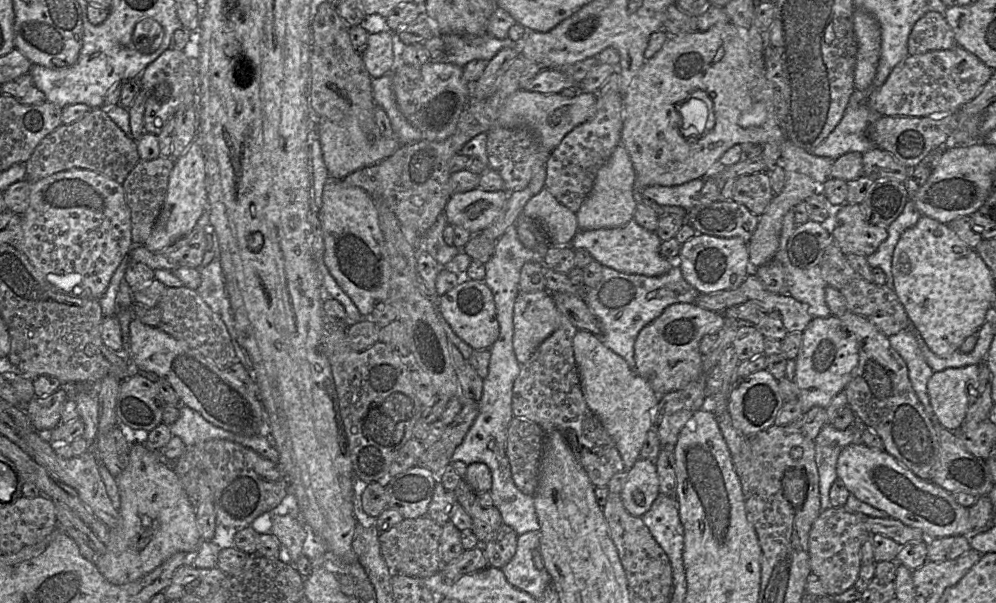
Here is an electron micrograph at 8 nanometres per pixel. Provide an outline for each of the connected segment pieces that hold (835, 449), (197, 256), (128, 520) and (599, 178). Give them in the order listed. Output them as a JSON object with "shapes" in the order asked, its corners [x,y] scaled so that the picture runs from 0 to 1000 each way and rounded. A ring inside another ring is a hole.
{"shapes":[[[[828,703],[816,731],[824,844],[827,846],[834,841],[832,814],[835,801],[841,794],[839,773],[842,753],[850,738],[862,735],[862,716],[857,705],[848,713],[841,713],[835,703]]],[[[196,376],[188,390],[161,418],[153,418],[145,406],[135,406],[130,433],[141,434],[154,448],[177,448],[182,443],[200,444],[207,418],[206,381]]],[[[133,735],[130,769],[115,791],[120,819],[120,867],[110,877],[106,919],[96,935],[99,949],[112,968],[140,962],[174,919],[195,915],[203,897],[196,839],[177,783],[157,748],[145,735]]],[[[620,240],[601,280],[595,310],[578,353],[581,381],[600,381],[628,375],[636,363],[641,337],[637,315],[638,282],[630,249]]]]}

